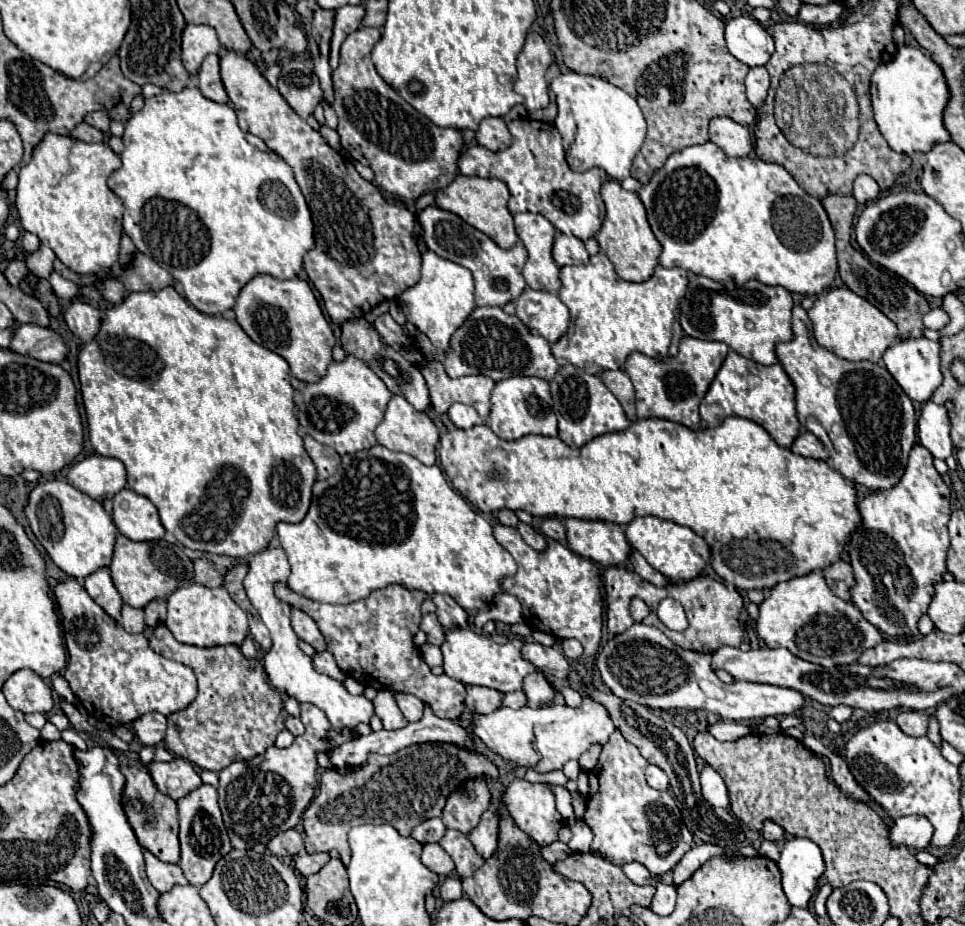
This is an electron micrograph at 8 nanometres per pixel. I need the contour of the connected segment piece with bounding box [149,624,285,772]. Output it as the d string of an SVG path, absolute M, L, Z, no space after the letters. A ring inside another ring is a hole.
M163 624L153 630L149 644L157 654L161 654L165 658L173 658L173 660L189 666L195 672L197 682L199 682L199 692L197 692L195 700L187 708L167 716L169 728L167 728L165 744L173 754L177 754L183 760L189 760L191 764L195 764L203 770L221 772L231 762L247 760L247 758L253 758L255 754L263 754L263 750L267 750L269 746L275 744L277 734L285 728L283 726L283 712L281 712L283 698L267 682L267 674L263 670L263 664L257 658L253 658L253 660L245 658L237 644L225 644L225 646L213 646L213 648L199 648L199 646L181 644L173 638L173 634Z

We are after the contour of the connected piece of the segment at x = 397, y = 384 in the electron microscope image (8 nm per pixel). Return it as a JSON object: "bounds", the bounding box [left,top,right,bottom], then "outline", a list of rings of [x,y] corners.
{"bounds":[341,318,431,412],"outline":[[[365,318],[359,320],[351,320],[345,322],[341,326],[343,334],[341,334],[341,346],[347,354],[359,354],[359,358],[363,358],[367,362],[367,366],[371,366],[371,370],[375,370],[375,374],[379,374],[379,378],[385,382],[385,386],[393,392],[393,394],[403,394],[419,412],[427,412],[431,406],[429,400],[429,388],[427,382],[423,378],[423,374],[419,372],[419,368],[415,364],[411,364],[409,360],[405,360],[399,352],[395,352],[393,348],[385,346],[379,338],[379,334],[375,334],[373,324],[369,324]]]}

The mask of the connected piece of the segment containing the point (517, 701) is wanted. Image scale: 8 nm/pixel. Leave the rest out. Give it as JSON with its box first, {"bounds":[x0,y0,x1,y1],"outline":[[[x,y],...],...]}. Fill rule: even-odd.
{"bounds":[503,690,527,708],"outline":[[[523,690],[505,694],[505,698],[503,698],[503,706],[509,706],[509,708],[521,708],[525,704],[527,704],[527,696],[525,696]]]}

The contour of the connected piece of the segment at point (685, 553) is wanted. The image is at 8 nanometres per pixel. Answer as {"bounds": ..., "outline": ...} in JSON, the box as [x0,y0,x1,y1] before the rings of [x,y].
{"bounds":[625,516,711,582],"outline":[[[643,516],[643,518],[635,518],[633,522],[629,522],[625,534],[631,546],[637,552],[641,552],[655,570],[659,570],[673,582],[689,582],[693,578],[699,578],[711,564],[709,544],[691,528],[679,526],[675,522],[659,520],[655,516]]]}

